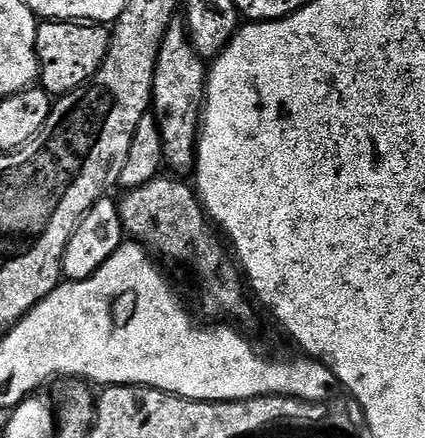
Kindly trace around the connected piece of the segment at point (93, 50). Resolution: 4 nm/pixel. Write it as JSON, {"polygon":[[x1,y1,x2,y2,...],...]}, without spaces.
{"polygon":[[47,20,38,26,38,68,40,85,51,95,71,93,92,80,104,63,110,46,109,28,98,23,67,23]]}

